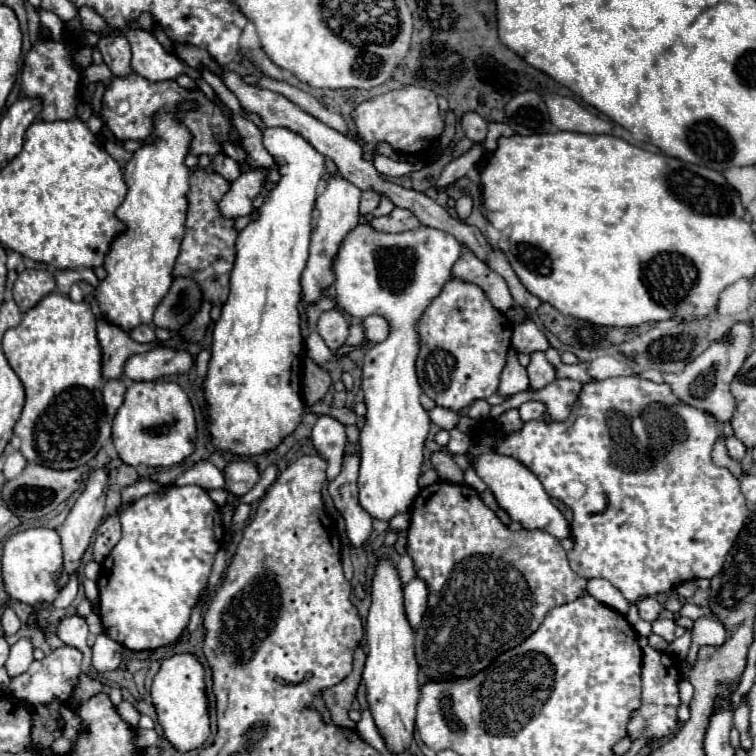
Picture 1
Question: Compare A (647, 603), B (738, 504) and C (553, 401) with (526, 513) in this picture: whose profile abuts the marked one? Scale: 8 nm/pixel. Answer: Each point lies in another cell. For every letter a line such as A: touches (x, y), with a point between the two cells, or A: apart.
A: apart
B: touches (528, 468)
C: apart

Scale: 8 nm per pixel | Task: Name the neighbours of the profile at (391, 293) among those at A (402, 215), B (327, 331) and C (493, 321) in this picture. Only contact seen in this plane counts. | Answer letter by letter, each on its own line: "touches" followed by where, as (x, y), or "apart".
A: touches (393, 232)
B: touches (342, 312)
C: touches (418, 335)

